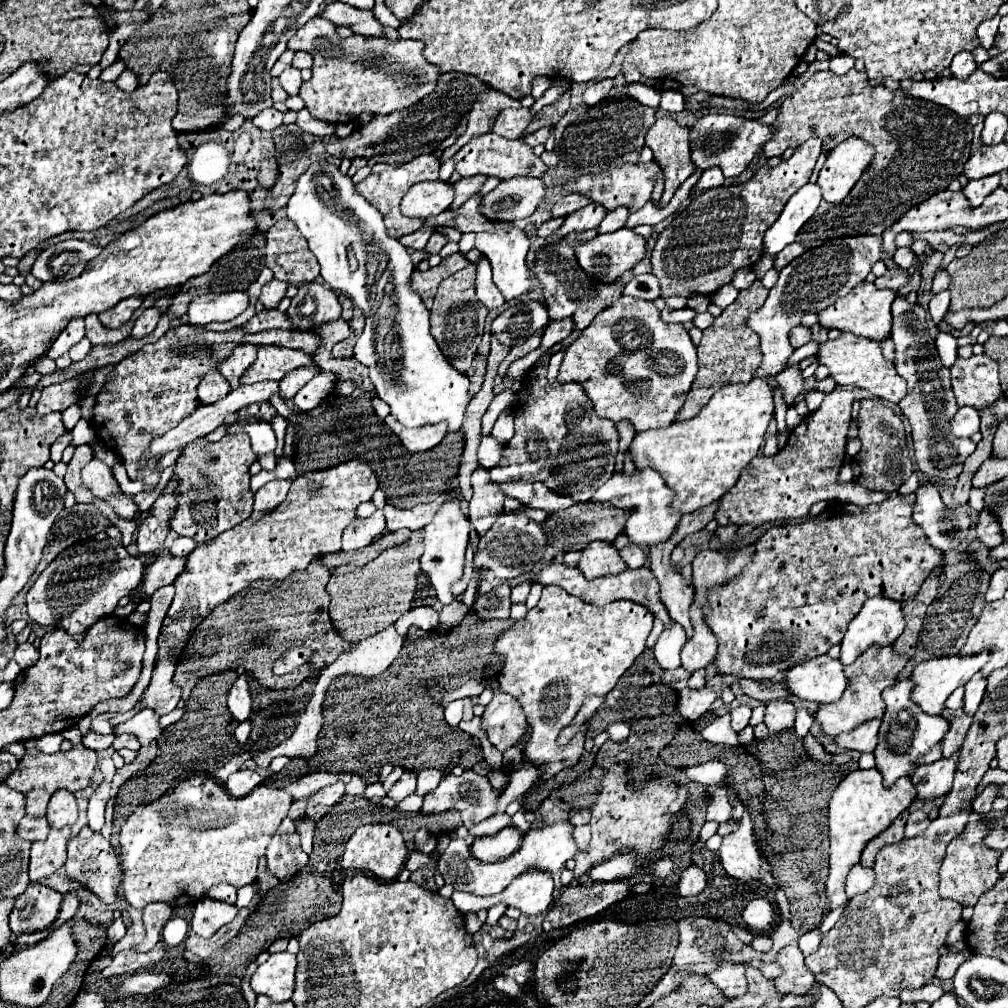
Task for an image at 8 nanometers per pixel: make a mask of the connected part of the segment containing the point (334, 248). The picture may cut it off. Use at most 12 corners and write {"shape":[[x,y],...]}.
{"shape":[[335,164],[287,218],[365,314],[355,358],[407,428],[471,402],[409,288],[413,262]]}

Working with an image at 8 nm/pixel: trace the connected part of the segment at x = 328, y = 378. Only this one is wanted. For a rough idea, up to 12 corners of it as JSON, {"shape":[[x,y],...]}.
{"shape":[[319,372],[297,394],[295,404],[307,412],[333,390],[333,372]]}

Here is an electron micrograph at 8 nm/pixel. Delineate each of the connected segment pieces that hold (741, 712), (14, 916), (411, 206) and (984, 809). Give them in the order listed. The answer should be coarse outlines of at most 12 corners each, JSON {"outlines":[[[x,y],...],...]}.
{"outlines":[[[749,706],[731,712],[731,726],[741,732],[751,718]],[[29,884],[9,916],[15,934],[49,928],[63,894]],[[419,182],[401,200],[405,216],[437,216],[451,206],[449,182]],[[987,786],[975,800],[973,812],[987,814],[997,796],[997,786]]]}

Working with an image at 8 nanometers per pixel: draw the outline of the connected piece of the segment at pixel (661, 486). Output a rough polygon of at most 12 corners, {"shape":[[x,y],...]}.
{"shape":[[653,468],[613,476],[593,500],[631,510],[625,534],[649,548],[681,516],[675,492]]}

